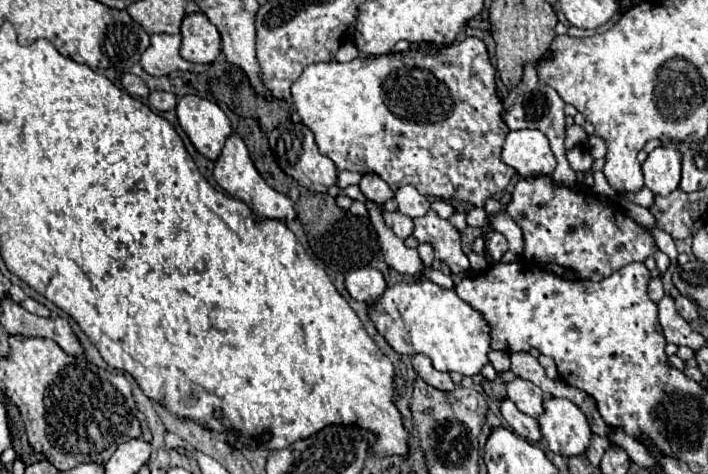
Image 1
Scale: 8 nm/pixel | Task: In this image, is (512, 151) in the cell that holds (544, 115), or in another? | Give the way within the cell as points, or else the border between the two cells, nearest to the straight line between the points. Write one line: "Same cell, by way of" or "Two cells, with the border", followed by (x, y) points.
Two cells, with the border (511, 130), (538, 129), (538, 131), (542, 131), (546, 135), (557, 161), (557, 167), (554, 169), (552, 176)

